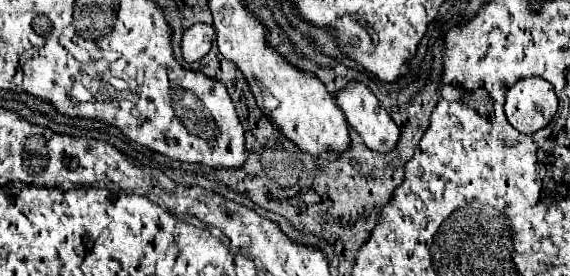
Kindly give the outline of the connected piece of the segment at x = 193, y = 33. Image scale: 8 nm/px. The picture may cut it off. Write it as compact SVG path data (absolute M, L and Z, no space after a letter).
M193 24L183 32L181 38L181 52L185 62L197 62L201 60L209 50L213 42L213 26L209 24Z

